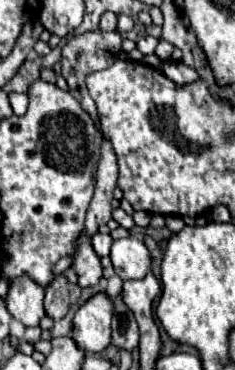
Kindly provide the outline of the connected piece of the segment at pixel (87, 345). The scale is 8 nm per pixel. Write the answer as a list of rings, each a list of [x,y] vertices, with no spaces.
[[[96,292],[74,314],[74,342],[86,352],[102,352],[110,344],[114,302],[106,292]]]

